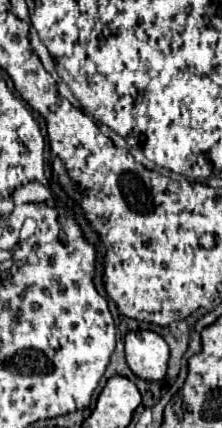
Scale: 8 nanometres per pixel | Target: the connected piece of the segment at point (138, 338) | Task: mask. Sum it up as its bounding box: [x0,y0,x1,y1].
[125,330,169,382]

